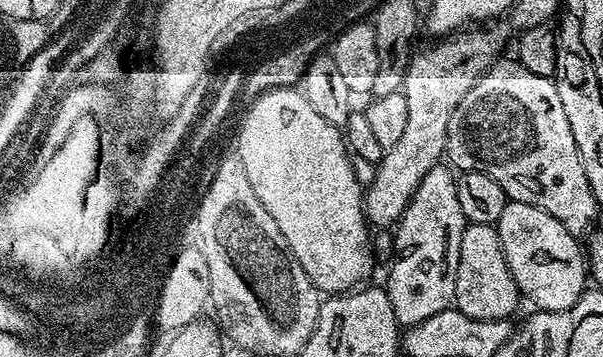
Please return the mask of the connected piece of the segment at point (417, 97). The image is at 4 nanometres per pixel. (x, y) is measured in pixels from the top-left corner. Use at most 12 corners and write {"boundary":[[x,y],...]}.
{"boundary":[[465,29],[410,58],[407,130],[363,191],[374,228],[400,220],[442,162],[455,105],[502,54]]}

